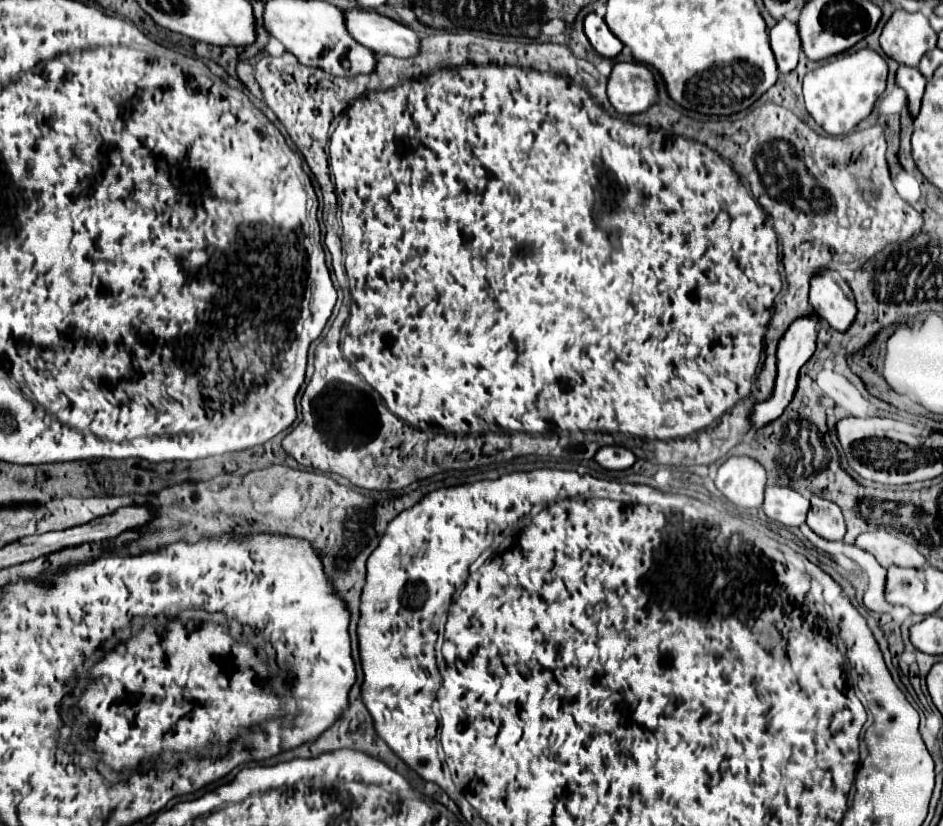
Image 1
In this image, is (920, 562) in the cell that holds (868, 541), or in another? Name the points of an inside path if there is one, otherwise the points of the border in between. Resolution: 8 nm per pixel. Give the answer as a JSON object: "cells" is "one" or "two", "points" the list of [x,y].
{"cells":"one","points":[[894,557]]}

